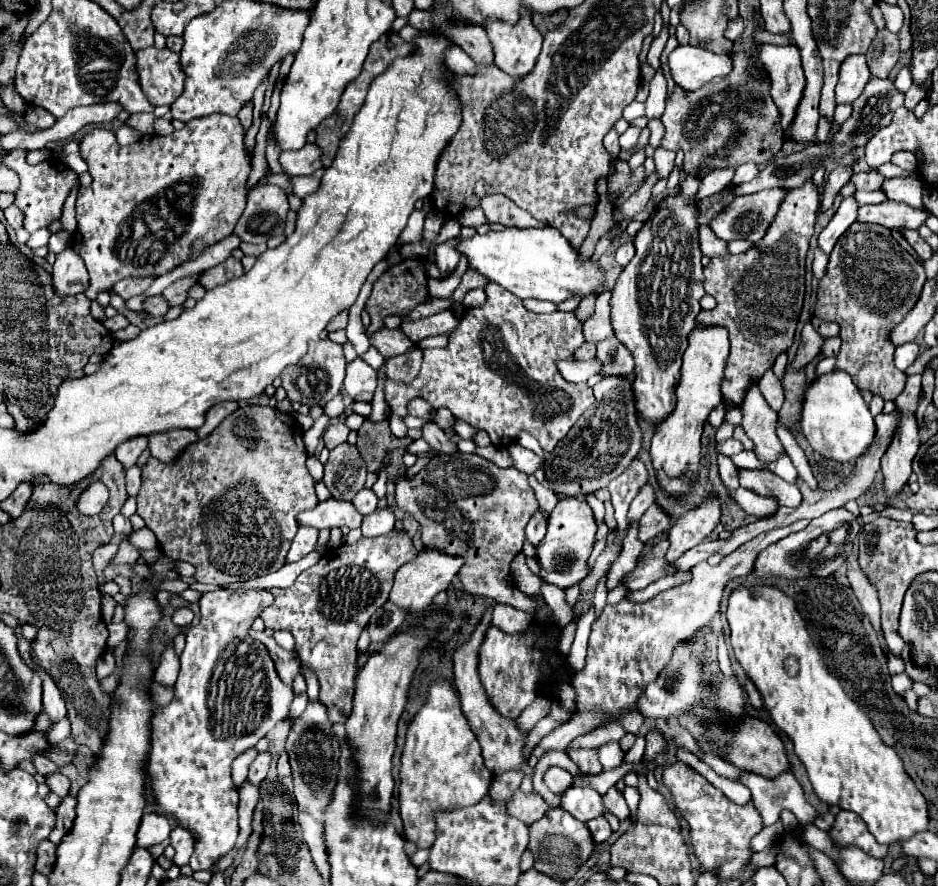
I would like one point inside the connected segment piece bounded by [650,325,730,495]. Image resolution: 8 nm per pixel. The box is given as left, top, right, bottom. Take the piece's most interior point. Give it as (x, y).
(675, 452)

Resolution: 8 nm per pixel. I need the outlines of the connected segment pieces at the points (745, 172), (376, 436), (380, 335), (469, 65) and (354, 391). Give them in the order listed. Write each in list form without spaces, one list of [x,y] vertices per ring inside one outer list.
[[[744,163],[744,165],[740,165],[738,169],[736,169],[736,175],[734,175],[734,179],[732,179],[732,183],[736,183],[736,185],[742,185],[742,183],[746,183],[746,181],[752,181],[756,175],[758,175],[758,171],[760,171],[760,165],[758,163]]]
[[[388,420],[378,423],[364,421],[364,425],[358,429],[358,441],[356,441],[370,471],[378,471],[382,467],[382,459],[386,451],[392,451],[396,447],[407,448],[410,443],[414,443],[410,437],[398,439],[392,435]]]
[[[382,327],[370,335],[370,345],[376,347],[386,359],[400,355],[400,353],[408,351],[410,347],[414,347],[414,343],[400,329],[386,329],[386,327]]]
[[[451,44],[445,51],[446,66],[459,75],[475,75],[478,67],[475,62],[456,44]]]
[[[356,357],[352,363],[348,363],[346,379],[344,379],[344,391],[354,401],[370,403],[374,389],[376,389],[376,383],[378,383],[378,373],[364,359]]]

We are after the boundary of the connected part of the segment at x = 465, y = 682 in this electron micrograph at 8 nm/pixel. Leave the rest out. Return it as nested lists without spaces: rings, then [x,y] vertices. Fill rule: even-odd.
[[[492,605],[486,609],[482,621],[476,625],[474,633],[470,635],[470,639],[454,653],[454,685],[460,693],[460,699],[464,701],[464,713],[468,715],[468,723],[472,727],[472,731],[476,733],[480,747],[482,747],[482,757],[486,767],[492,773],[506,773],[506,771],[520,771],[522,777],[534,777],[534,767],[528,765],[528,759],[524,757],[524,745],[528,739],[528,733],[518,729],[516,719],[508,719],[504,715],[500,715],[496,711],[496,707],[492,705],[482,681],[480,681],[480,673],[478,673],[478,665],[480,665],[480,645],[484,643],[484,635],[488,631],[488,627],[492,625]]]

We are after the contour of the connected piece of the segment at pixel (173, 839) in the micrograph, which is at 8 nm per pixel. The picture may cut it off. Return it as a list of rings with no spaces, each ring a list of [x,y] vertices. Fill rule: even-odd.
[[[174,827],[170,833],[170,845],[176,849],[174,863],[178,867],[186,865],[194,851],[194,837],[190,835],[190,831],[184,831],[184,827]]]

